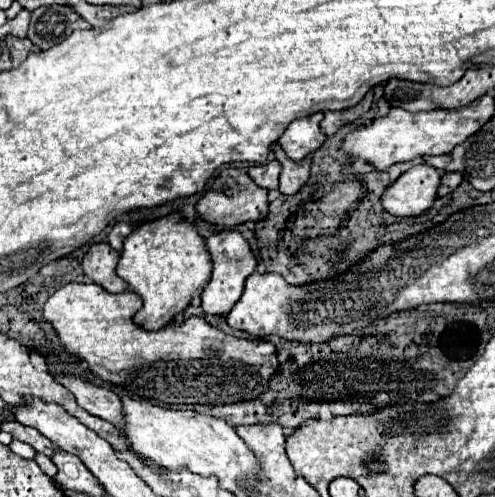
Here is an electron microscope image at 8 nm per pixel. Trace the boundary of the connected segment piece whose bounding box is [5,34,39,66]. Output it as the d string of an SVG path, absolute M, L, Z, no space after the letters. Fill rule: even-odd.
M5 36L5 42L7 42L7 48L9 48L9 54L11 54L11 62L13 66L19 66L27 54L31 52L37 52L39 48L35 48L29 40L21 40L21 38L15 38L15 36Z

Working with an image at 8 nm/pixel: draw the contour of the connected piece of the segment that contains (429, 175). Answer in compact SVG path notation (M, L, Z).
M419 164L403 172L381 196L383 210L393 216L419 216L433 206L441 172L433 166Z

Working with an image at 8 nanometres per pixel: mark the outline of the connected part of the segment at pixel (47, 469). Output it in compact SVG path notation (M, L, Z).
M35 454L35 462L41 466L41 470L47 474L47 476L55 476L57 474L57 466L51 462L51 458L45 458L45 454Z

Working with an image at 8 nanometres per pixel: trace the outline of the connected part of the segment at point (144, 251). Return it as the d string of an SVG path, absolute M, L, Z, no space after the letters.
M171 212L153 222L135 228L123 240L117 274L143 298L143 308L135 322L147 330L167 326L177 312L183 312L193 294L201 294L211 278L211 256L205 248L205 238L199 236L193 224L187 224L179 212Z

